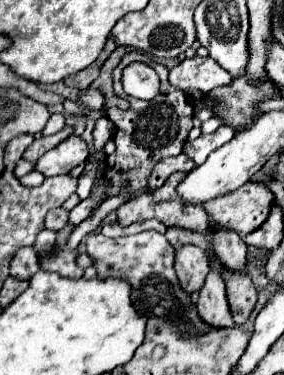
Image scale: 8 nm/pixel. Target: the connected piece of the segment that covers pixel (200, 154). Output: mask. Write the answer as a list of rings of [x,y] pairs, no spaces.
[[[221,126],[219,130],[215,130],[215,132],[211,132],[211,134],[201,134],[197,140],[187,142],[185,148],[183,148],[183,152],[199,166],[199,164],[203,164],[203,162],[207,160],[207,156],[209,156],[213,150],[217,150],[217,148],[223,146],[223,144],[227,144],[227,142],[233,138],[233,134],[235,134],[235,132],[233,132],[231,128]]]

